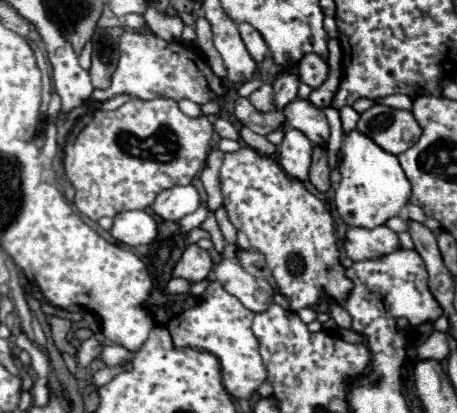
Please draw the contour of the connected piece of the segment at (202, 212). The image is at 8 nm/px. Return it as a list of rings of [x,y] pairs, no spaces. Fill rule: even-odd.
[[[200,205],[194,213],[190,213],[188,217],[182,217],[182,219],[180,219],[180,229],[182,229],[182,233],[190,233],[192,229],[200,227],[200,223],[206,219],[208,211],[210,211],[210,209],[208,209],[206,205]]]

